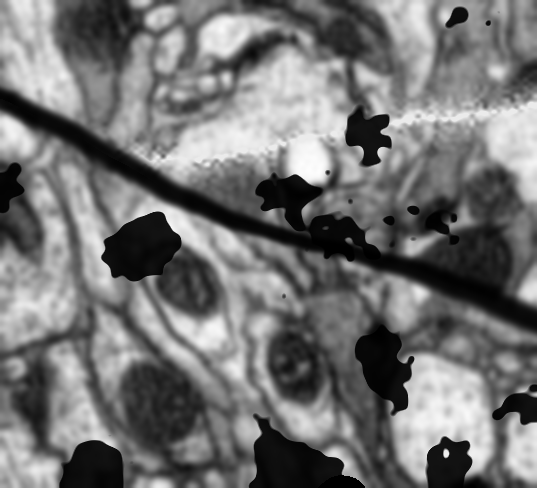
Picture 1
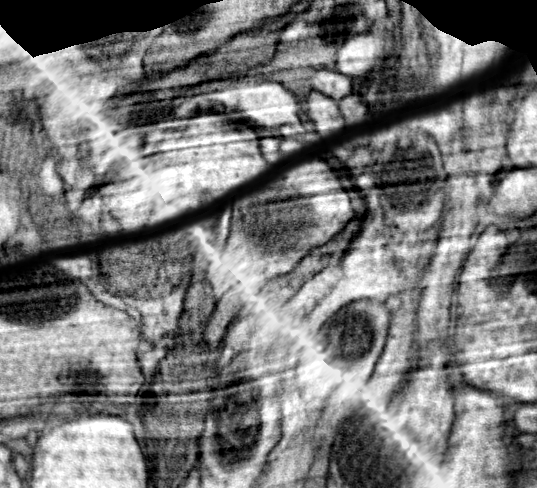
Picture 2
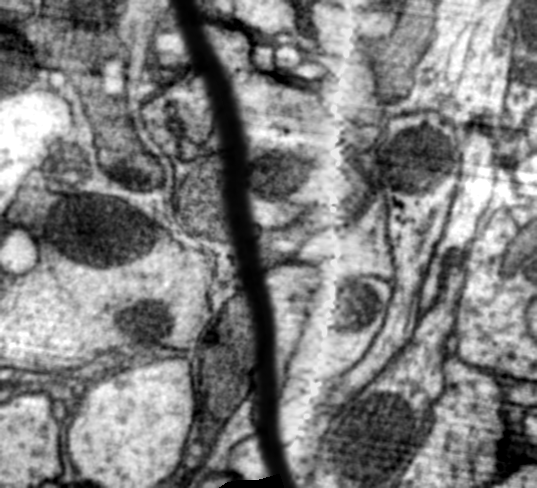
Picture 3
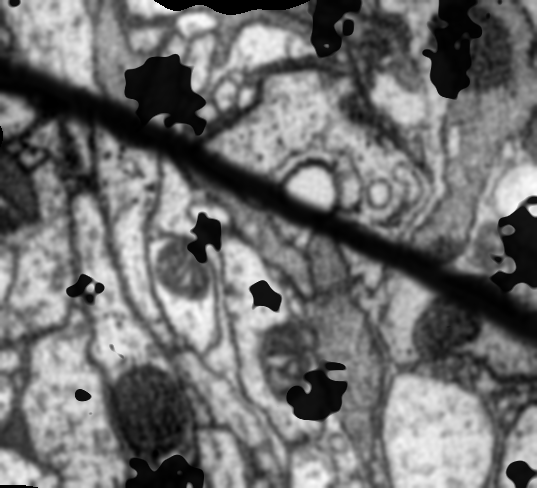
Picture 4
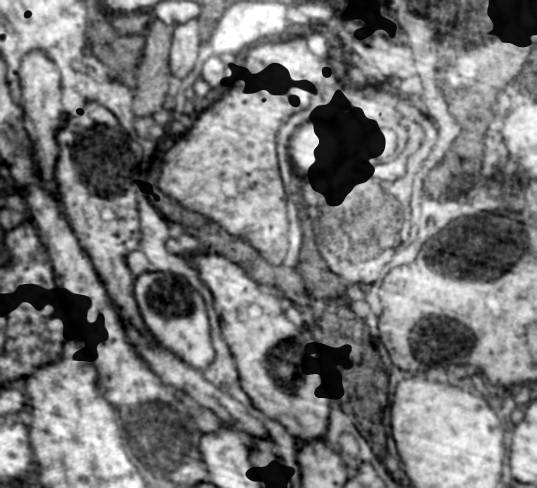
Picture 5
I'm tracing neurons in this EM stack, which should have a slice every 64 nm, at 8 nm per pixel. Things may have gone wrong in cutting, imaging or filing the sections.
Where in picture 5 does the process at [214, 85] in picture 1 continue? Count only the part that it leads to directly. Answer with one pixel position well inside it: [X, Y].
[214, 70]

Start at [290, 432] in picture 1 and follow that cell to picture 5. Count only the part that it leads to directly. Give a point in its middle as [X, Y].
[279, 364]

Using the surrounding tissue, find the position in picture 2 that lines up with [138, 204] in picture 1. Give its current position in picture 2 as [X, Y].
[390, 264]

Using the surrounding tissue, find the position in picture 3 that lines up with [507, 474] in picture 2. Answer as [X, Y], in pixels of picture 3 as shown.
[492, 446]

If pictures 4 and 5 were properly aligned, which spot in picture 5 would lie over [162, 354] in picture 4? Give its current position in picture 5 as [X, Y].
[165, 380]

